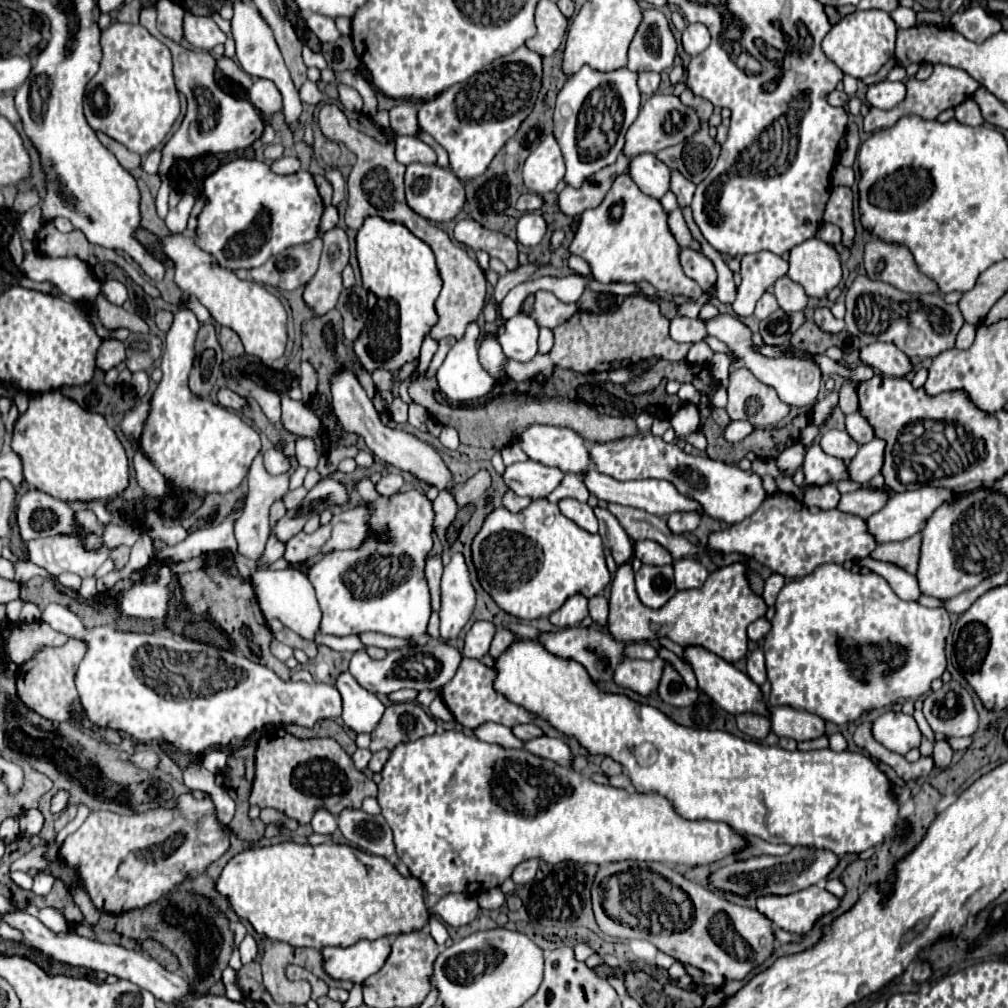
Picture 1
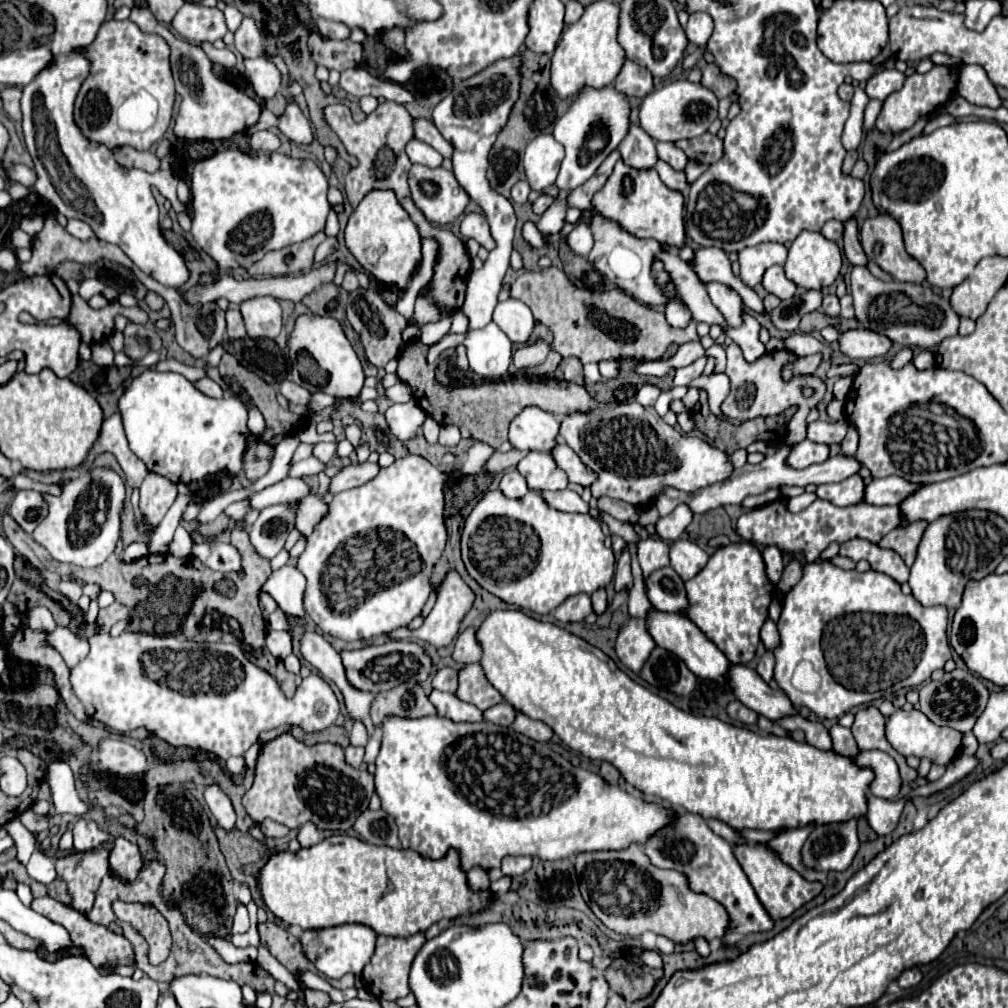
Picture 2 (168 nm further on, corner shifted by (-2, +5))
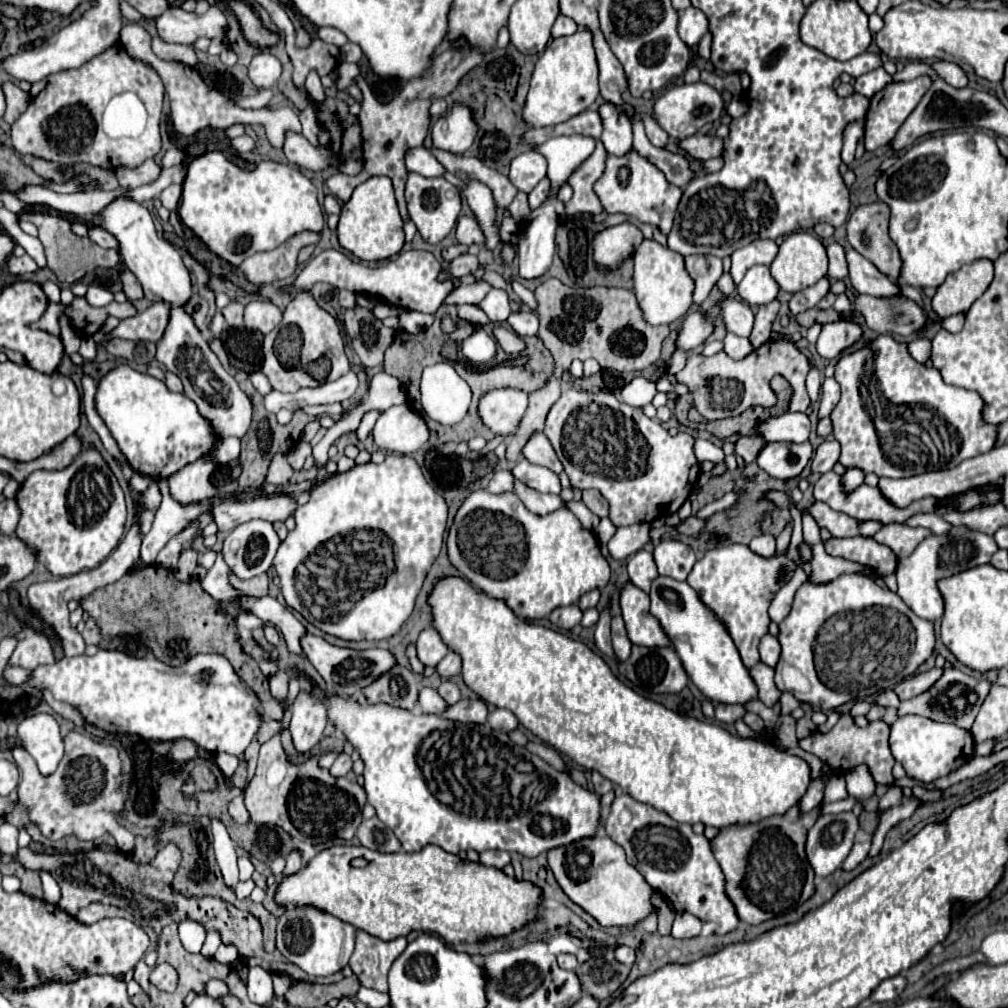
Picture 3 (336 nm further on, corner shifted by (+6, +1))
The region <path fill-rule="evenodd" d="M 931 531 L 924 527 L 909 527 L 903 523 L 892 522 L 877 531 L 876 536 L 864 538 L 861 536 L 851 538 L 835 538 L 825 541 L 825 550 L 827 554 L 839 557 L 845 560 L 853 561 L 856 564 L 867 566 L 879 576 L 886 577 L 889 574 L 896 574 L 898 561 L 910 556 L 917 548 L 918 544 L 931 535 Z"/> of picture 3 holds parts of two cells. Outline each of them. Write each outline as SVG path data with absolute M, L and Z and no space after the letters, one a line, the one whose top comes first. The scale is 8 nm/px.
M892 522L877 531L876 536L872 536L875 542L891 548L898 561L910 556L917 548L918 544L931 535L931 531L924 527L909 527L903 523Z
M873 537L835 538L824 542L827 554L867 566L879 576L896 574L898 558L891 548L878 544Z

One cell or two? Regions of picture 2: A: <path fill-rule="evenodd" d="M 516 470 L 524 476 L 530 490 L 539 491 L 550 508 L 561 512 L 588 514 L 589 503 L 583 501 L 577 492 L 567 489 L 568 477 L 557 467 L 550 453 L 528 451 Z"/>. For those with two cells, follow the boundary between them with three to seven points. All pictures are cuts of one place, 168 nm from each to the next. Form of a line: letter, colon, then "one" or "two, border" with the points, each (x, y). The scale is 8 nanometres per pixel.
A: two, border (566, 489), (552, 490), (539, 491)

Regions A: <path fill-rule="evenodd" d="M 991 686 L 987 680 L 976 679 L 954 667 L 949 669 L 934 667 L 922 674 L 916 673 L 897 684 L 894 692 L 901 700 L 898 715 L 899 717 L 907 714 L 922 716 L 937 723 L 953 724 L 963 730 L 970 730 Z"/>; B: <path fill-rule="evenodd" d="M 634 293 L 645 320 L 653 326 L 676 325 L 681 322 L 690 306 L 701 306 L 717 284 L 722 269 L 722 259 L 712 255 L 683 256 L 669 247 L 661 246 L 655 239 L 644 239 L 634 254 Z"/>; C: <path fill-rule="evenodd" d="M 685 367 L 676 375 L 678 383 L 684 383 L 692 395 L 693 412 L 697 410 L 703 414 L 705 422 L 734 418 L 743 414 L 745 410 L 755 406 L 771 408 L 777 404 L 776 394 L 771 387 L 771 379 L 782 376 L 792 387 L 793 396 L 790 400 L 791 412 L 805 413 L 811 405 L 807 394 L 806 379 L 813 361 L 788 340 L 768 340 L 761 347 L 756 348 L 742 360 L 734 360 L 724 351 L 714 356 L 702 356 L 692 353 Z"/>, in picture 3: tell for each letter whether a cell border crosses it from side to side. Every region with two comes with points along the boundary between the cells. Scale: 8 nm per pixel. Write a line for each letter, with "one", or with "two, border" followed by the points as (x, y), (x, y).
A: two, border (943, 669), (929, 687), (917, 695), (901, 701)
B: two, border (684, 257), (684, 270), (693, 282), (691, 291), (692, 303)
C: one

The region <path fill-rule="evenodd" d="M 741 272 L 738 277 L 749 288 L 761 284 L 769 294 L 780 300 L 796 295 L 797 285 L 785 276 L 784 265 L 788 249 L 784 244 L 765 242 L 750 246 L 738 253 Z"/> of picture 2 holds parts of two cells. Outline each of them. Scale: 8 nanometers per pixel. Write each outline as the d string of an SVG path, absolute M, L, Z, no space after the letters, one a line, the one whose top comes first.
M765 242L747 247L738 254L738 263L741 267L738 277L745 286L755 288L757 284L761 284L767 268L785 265L788 249L781 243Z
M784 265L767 268L761 279L761 285L769 294L774 294L781 301L796 295L797 285L785 276Z

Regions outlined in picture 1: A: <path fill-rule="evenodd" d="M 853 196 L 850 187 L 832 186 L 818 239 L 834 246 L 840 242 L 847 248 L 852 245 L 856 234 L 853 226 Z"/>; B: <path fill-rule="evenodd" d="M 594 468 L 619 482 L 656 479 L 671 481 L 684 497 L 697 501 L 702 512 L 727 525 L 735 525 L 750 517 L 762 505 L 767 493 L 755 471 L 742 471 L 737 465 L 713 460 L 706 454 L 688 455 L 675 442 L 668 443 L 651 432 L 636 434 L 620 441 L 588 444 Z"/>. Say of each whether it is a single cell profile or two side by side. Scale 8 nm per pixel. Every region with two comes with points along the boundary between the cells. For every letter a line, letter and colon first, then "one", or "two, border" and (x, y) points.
A: two, border (823, 221), (832, 222), (840, 228), (842, 241)
B: one

